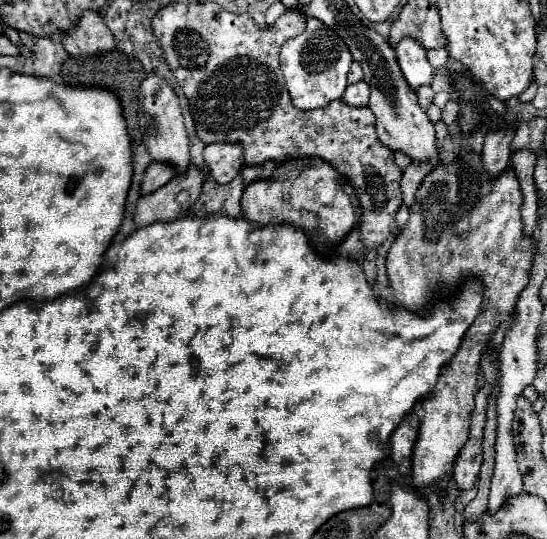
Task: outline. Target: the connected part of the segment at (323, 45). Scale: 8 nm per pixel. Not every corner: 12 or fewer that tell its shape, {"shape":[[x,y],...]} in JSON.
{"shape":[[312,17],[280,65],[292,103],[326,107],[348,85],[352,55]]}

